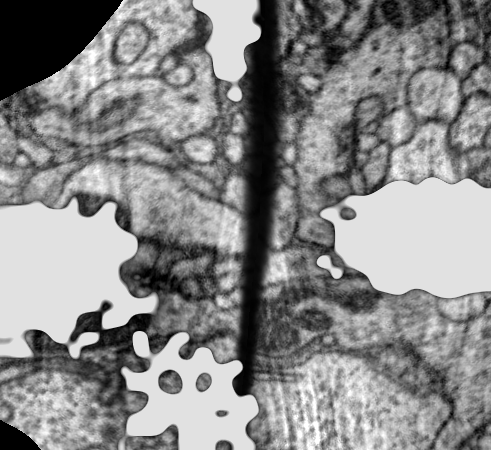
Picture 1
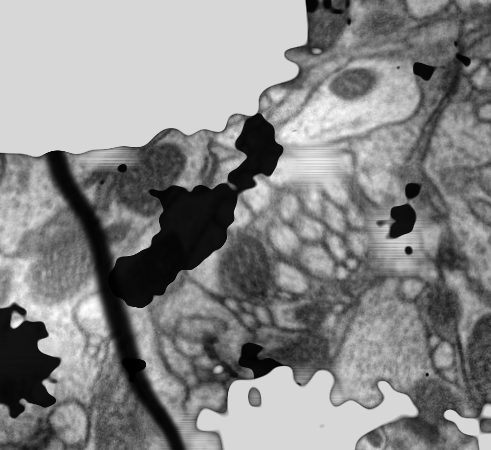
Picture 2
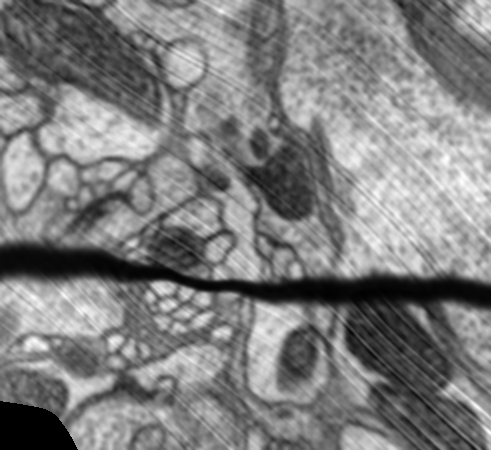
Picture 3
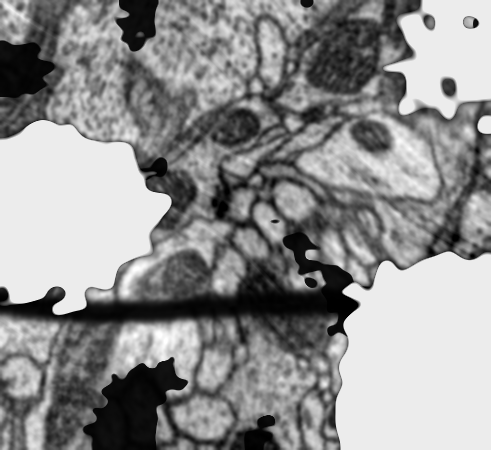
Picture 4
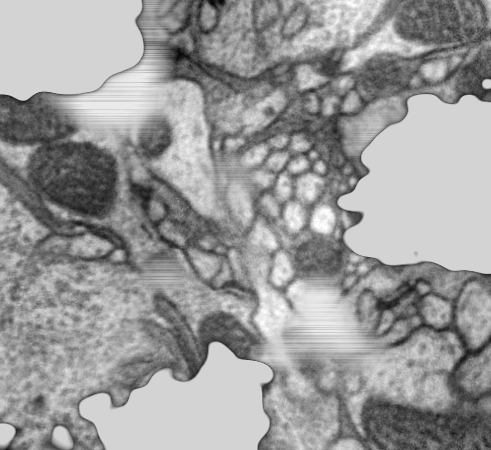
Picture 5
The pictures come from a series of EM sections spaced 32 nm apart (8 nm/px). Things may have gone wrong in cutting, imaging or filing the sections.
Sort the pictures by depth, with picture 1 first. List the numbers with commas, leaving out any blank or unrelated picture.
1, 3, 5, 2, 4

